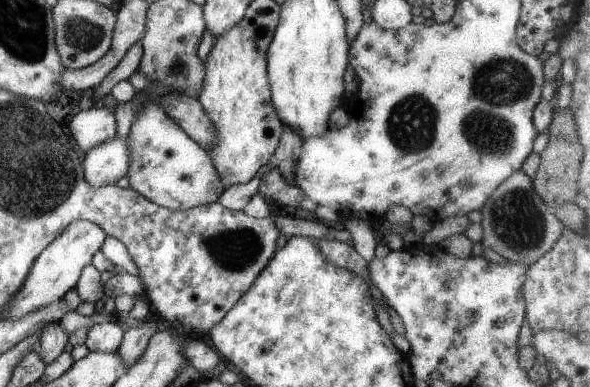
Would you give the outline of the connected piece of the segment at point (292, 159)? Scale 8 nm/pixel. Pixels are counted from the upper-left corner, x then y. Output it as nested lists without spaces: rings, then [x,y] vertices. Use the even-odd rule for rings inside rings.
[[[283,125],[282,134],[273,151],[273,158],[277,162],[276,168],[284,178],[284,182],[290,185],[295,185],[292,167],[298,161],[301,145],[302,138],[296,135],[292,129]]]

